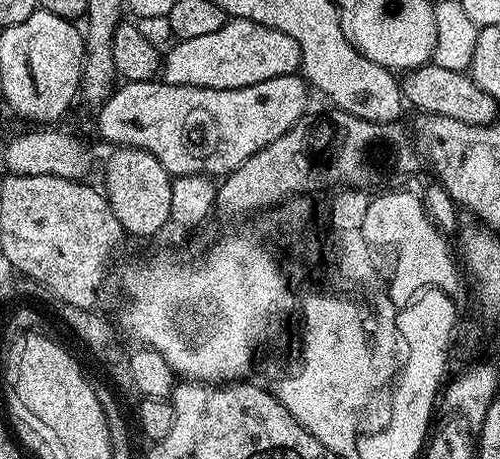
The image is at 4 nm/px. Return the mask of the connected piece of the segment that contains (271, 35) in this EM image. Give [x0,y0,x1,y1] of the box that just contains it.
[162,17,301,89]

